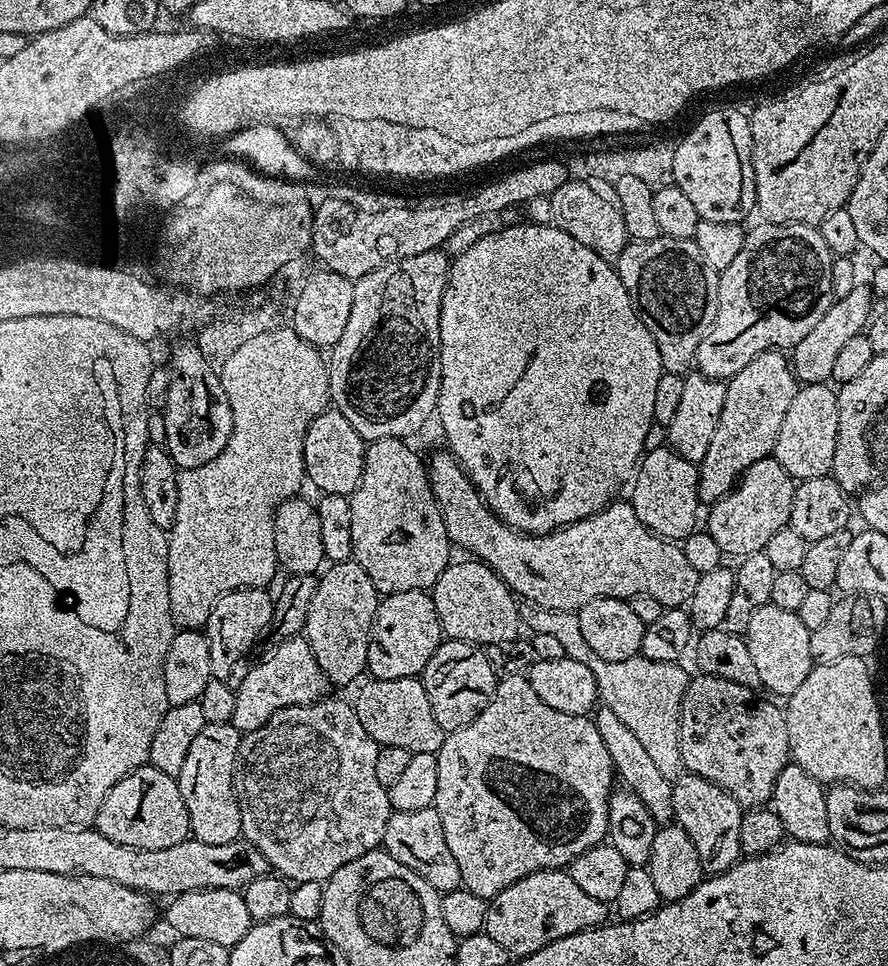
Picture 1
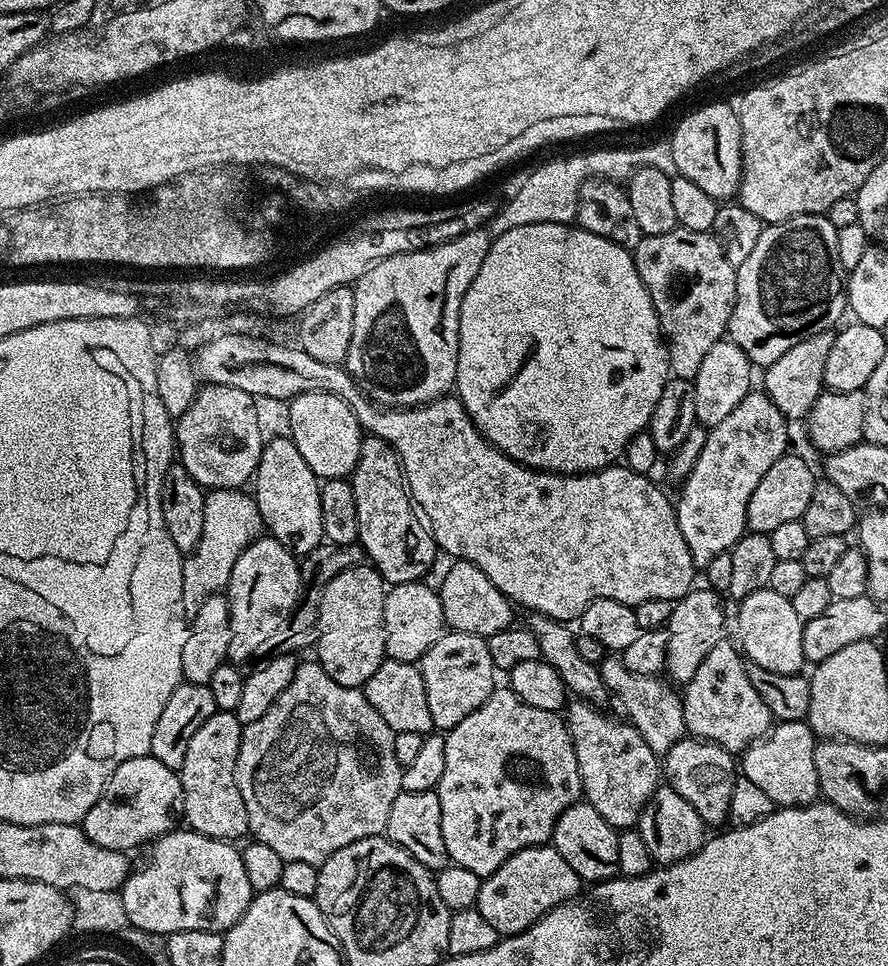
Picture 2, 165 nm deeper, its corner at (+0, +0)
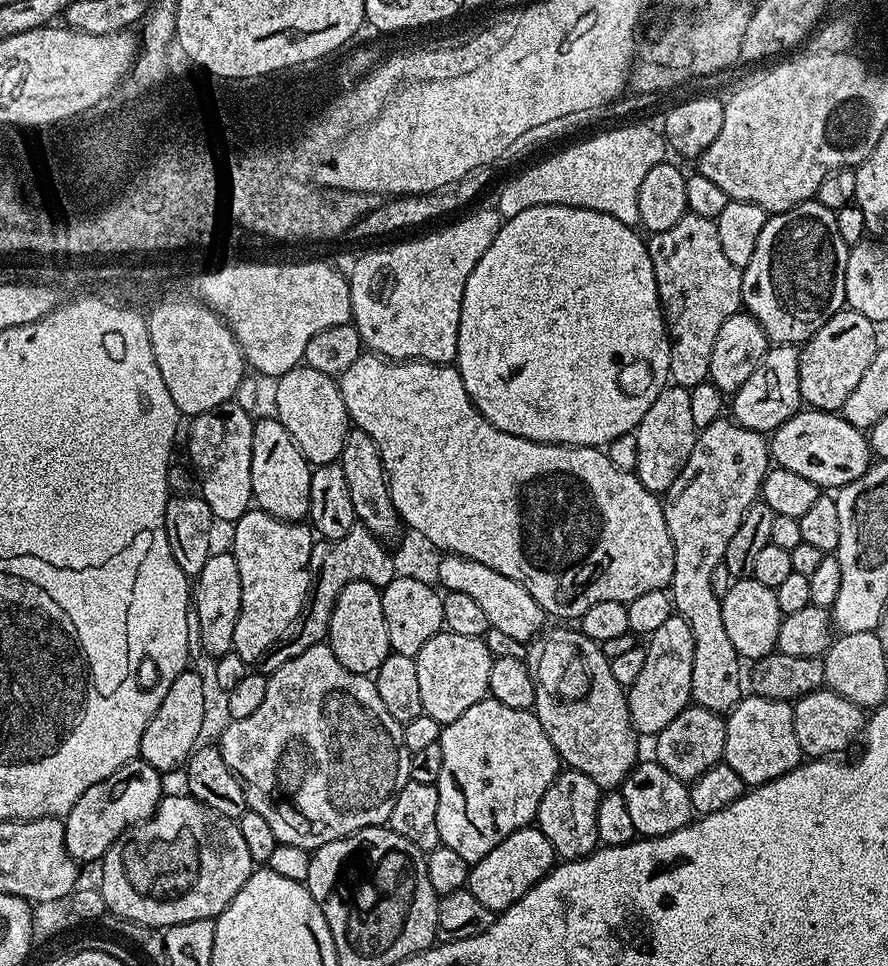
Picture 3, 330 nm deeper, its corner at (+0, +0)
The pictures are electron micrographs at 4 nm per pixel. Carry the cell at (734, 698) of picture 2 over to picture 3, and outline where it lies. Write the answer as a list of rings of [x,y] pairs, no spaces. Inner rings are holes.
[[[721,418],[705,423],[699,429],[696,441],[694,442],[694,450],[690,450],[690,458],[686,458],[686,466],[682,466],[682,474],[678,474],[678,478],[674,478],[674,486],[670,486],[666,495],[663,497],[662,503],[664,506],[664,517],[666,518],[666,526],[668,533],[672,539],[674,546],[674,574],[670,591],[672,594],[672,607],[675,615],[681,616],[690,626],[690,634],[694,634],[694,670],[692,671],[692,700],[697,708],[709,708],[712,712],[727,714],[732,711],[732,707],[742,695],[740,689],[740,664],[742,658],[734,650],[733,644],[730,642],[730,637],[726,635],[726,625],[722,622],[722,606],[720,605],[721,597],[714,594],[714,586],[712,579],[714,578],[714,570],[724,562],[726,554],[726,546],[730,546],[730,538],[734,538],[734,534],[738,530],[738,526],[742,523],[742,514],[746,514],[746,510],[751,504],[757,503],[760,496],[760,487],[764,485],[764,475],[767,474],[770,467],[770,444],[766,439],[765,433],[755,432],[752,429],[747,429],[746,426],[737,424],[732,418]]]

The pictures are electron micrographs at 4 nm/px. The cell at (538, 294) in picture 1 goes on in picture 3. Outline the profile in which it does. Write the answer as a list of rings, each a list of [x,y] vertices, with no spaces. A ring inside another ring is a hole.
[[[557,204],[530,206],[530,210],[522,210],[522,214],[514,214],[501,223],[494,242],[490,242],[490,250],[486,250],[486,254],[478,258],[478,266],[474,266],[470,278],[466,278],[454,366],[459,370],[466,386],[466,394],[470,394],[474,406],[491,424],[498,426],[498,430],[506,430],[506,434],[514,434],[518,438],[530,438],[539,444],[573,444],[583,448],[600,448],[614,442],[614,438],[621,434],[635,432],[642,422],[642,414],[650,410],[654,398],[658,398],[658,394],[669,383],[672,341],[665,328],[664,309],[660,306],[648,246],[645,237],[633,225],[623,224],[610,214],[589,208]]]

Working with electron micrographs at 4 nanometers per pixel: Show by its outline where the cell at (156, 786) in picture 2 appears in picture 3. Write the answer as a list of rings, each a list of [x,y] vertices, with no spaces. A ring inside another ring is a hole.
[[[137,758],[114,770],[110,778],[90,786],[90,790],[86,790],[86,794],[82,794],[68,815],[63,817],[64,845],[72,859],[77,862],[103,861],[110,846],[127,828],[149,820],[156,813],[156,807],[166,792],[160,780],[163,779],[158,769]]]

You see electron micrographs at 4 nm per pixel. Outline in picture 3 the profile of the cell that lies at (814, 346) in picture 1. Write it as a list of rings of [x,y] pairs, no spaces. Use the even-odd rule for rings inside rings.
[[[771,345],[762,362],[730,398],[730,414],[737,424],[770,434],[801,411],[801,382],[798,379],[800,351],[797,345]]]

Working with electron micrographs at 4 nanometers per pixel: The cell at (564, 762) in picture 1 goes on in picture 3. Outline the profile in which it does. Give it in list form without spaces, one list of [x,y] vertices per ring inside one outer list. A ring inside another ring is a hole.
[[[491,698],[480,700],[474,706],[470,706],[470,710],[466,710],[466,714],[462,714],[462,718],[454,718],[454,722],[443,725],[440,733],[440,745],[442,746],[442,774],[438,774],[438,782],[435,785],[438,790],[440,843],[443,847],[454,850],[471,866],[477,864],[482,858],[486,858],[486,854],[490,854],[490,850],[494,850],[494,846],[498,846],[498,842],[502,842],[502,838],[510,838],[510,834],[514,830],[527,828],[535,821],[538,806],[542,802],[542,794],[546,794],[546,790],[550,790],[554,778],[561,772],[562,761],[554,750],[554,742],[550,742],[550,738],[546,738],[546,730],[542,730],[542,722],[538,722],[535,711],[527,708],[514,710],[514,706],[502,706],[502,702]]]

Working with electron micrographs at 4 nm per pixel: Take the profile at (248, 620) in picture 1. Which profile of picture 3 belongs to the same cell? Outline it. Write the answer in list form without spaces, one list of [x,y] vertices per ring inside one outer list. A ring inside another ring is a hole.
[[[259,510],[244,512],[242,518],[238,518],[231,528],[230,551],[238,562],[238,578],[242,581],[242,606],[238,610],[238,623],[234,625],[232,651],[238,654],[238,658],[256,662],[262,654],[266,654],[266,650],[270,650],[270,646],[274,646],[274,642],[284,637],[284,631],[294,622],[294,618],[298,618],[298,610],[302,610],[306,602],[306,594],[312,581],[308,567],[314,532],[307,523],[279,520]]]

